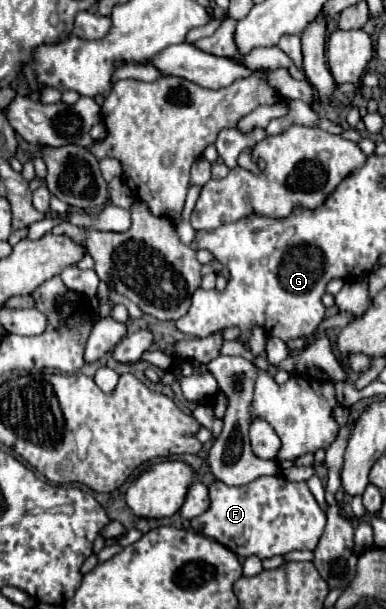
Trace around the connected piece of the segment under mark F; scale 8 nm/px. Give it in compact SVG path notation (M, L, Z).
M282 474L260 476L236 488L212 482L208 490L210 508L192 518L190 524L196 532L214 538L242 558L252 554L258 558L272 558L292 550L314 550L326 526L326 512L320 508L306 482L290 482Z

